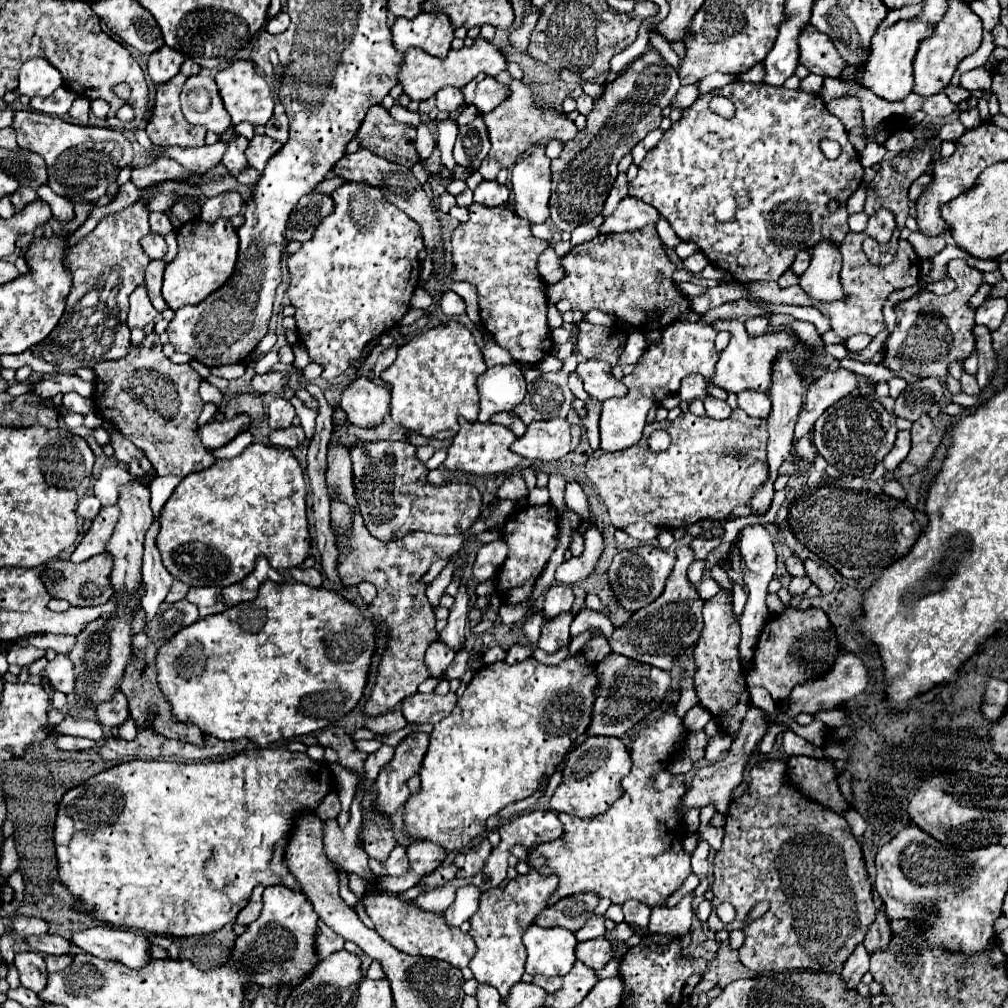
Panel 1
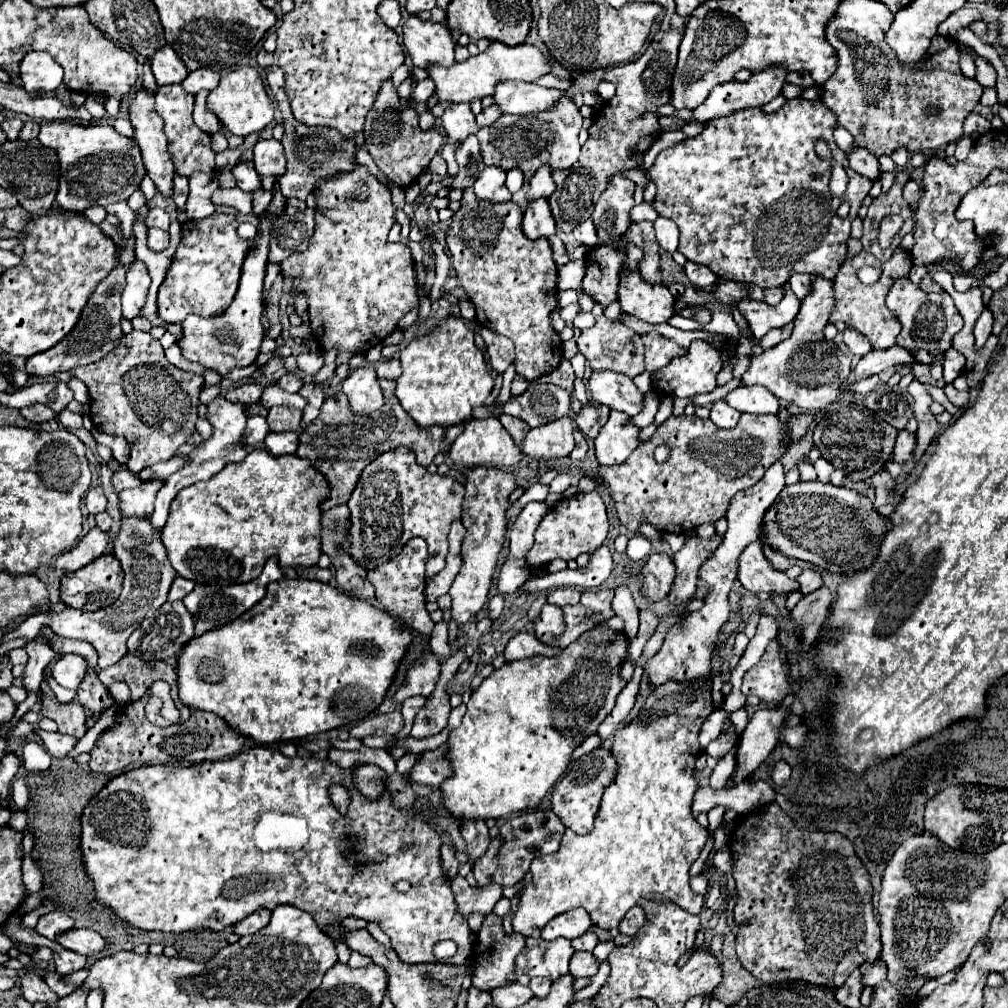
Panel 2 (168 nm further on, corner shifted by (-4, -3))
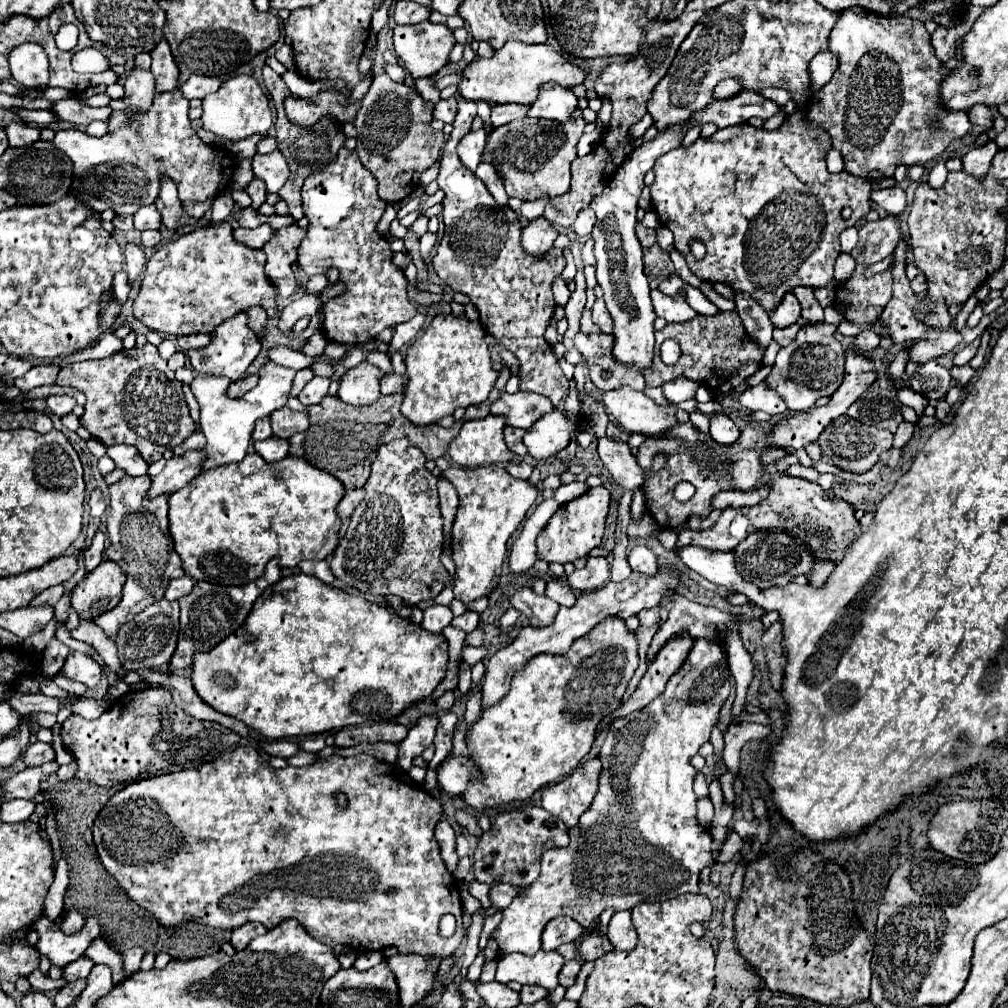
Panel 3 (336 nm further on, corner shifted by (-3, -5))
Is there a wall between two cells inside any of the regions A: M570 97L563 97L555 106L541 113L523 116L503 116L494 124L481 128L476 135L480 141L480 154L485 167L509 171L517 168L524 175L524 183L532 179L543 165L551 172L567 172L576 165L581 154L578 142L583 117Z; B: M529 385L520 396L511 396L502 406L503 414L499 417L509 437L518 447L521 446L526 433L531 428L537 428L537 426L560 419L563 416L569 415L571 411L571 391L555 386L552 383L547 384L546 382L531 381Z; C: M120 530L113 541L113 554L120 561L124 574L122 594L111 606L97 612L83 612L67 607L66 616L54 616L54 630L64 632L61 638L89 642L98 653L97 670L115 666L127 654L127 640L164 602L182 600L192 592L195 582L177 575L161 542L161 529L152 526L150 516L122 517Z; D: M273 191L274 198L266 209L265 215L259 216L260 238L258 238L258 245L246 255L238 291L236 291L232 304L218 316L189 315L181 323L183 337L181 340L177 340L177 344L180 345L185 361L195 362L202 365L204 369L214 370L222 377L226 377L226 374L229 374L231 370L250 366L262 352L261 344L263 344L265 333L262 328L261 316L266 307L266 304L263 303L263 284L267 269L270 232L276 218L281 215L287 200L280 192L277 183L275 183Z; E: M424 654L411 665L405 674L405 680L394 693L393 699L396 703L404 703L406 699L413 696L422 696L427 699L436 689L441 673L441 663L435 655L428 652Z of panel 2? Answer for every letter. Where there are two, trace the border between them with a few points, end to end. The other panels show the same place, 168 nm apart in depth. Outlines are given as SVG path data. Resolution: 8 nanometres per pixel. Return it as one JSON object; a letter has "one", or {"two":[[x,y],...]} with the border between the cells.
{"A":"one","B":{"two":[[503,413],[517,417],[530,428]]},"C":{"two":[[177,575],[171,582],[166,597],[167,600]]},"D":"one","E":"one"}

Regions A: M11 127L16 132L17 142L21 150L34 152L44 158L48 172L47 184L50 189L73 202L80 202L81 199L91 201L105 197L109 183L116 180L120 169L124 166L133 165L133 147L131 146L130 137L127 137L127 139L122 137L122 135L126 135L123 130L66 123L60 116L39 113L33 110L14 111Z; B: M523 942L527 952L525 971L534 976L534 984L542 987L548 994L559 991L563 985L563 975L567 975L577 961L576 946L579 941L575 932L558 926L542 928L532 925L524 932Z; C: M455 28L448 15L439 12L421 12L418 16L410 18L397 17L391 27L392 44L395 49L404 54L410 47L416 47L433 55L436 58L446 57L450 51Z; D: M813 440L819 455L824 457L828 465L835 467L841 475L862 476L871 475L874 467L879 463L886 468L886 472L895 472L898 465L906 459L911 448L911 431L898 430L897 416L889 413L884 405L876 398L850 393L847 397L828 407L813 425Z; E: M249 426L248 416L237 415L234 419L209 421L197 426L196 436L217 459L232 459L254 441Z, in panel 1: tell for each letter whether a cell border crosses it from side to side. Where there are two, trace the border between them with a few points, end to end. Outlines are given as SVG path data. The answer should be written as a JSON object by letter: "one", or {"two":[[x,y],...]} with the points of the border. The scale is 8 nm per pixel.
{"A":"one","B":{"two":[[533,975],[539,973],[549,977],[562,976]]},"C":"one","D":{"two":[[899,430],[896,433],[893,446],[883,457],[882,462]]},"E":{"two":[[247,430],[244,430],[226,444],[211,451]]}}

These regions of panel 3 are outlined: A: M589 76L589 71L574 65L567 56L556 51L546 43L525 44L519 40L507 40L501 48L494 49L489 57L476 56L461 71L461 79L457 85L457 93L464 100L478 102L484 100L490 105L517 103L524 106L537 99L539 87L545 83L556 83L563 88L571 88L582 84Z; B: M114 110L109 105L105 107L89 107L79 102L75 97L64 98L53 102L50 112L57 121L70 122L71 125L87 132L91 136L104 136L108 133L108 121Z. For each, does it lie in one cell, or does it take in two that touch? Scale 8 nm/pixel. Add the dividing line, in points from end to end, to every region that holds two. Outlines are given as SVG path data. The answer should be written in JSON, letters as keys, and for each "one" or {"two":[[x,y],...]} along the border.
{"A":"one","B":{"two":[[107,122],[103,119],[93,120],[83,129]]}}

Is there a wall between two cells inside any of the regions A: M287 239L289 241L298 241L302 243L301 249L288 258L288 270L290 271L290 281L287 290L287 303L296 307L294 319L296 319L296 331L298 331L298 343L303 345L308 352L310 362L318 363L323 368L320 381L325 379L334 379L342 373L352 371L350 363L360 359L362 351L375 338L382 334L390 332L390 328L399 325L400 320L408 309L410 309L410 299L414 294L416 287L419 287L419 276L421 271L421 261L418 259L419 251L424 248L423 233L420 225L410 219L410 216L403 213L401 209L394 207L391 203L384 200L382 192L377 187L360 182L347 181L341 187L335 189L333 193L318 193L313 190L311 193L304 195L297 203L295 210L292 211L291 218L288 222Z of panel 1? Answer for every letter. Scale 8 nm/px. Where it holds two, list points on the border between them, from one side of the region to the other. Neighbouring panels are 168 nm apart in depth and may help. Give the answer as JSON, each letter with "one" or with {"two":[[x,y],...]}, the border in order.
{"A":{"two":[[331,195],[334,210],[318,224],[311,237],[302,244]]}}

